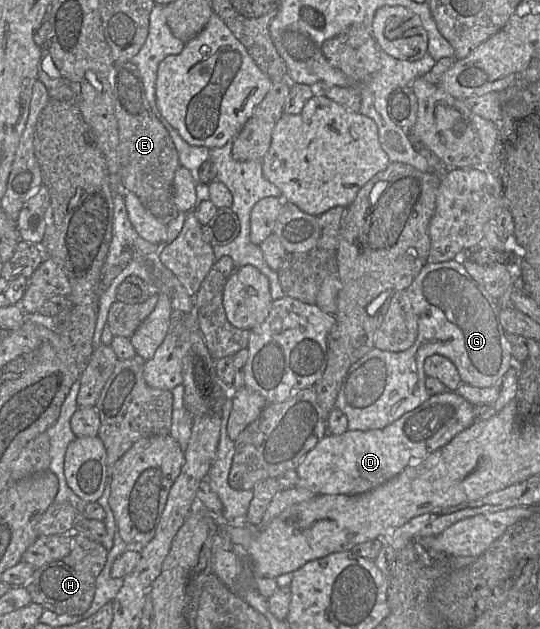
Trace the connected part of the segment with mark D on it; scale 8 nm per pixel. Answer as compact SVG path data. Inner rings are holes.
M447 390L431 395L422 405L405 413L385 428L367 431L348 430L340 435L328 433L305 455L296 468L296 486L310 490L315 496L334 494L351 496L369 492L397 476L407 466L442 448L474 421L491 412L495 412L494 409L478 408L466 401L456 391Z

